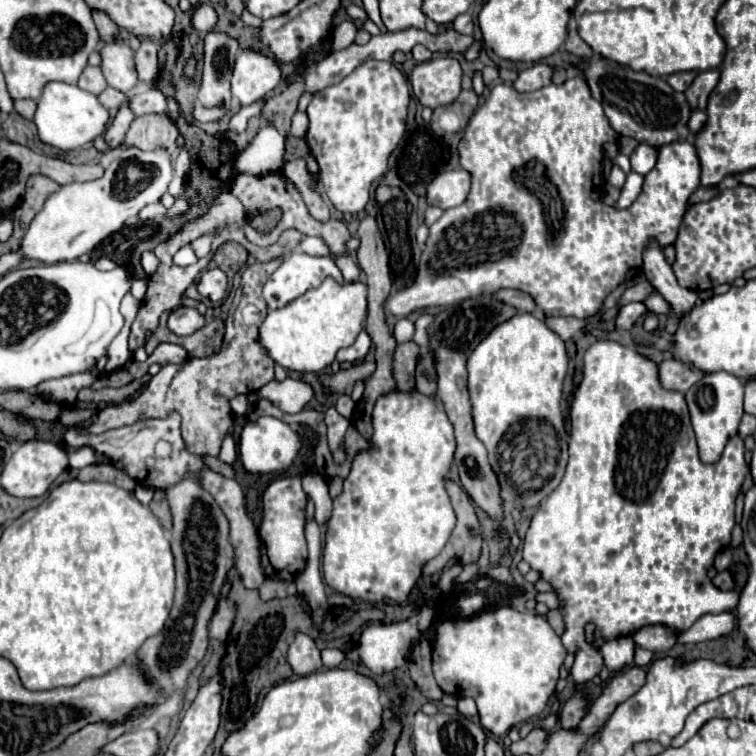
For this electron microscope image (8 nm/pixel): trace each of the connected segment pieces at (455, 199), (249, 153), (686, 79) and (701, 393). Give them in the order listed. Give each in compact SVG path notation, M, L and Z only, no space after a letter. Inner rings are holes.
M458 168L450 172L440 172L430 184L428 184L428 204L440 206L440 208L454 208L460 206L472 186L470 172Z
M264 118L260 132L256 134L256 138L250 142L248 148L244 148L238 156L236 156L236 170L238 174L268 174L268 172L276 172L282 168L282 154L284 154L284 136Z
M678 72L678 74L672 74L666 78L666 82L676 88L676 92L684 92L696 78L696 72Z
M712 372L706 374L700 382L696 382L686 394L686 402L690 408L692 426L698 440L700 460L712 464L720 458L726 442L738 434L738 424L744 414L744 382L728 372Z

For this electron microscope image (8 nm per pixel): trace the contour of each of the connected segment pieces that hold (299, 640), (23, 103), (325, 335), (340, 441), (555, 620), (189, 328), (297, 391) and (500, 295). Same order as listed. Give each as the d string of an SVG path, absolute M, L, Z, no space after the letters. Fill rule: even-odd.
M296 632L294 642L288 648L288 662L296 676L308 676L322 668L320 650L316 642L304 632Z
M16 100L14 102L14 108L20 116L32 120L34 118L34 112L36 112L36 102L34 100Z
M326 278L318 288L308 290L304 296L292 300L290 304L268 310L266 320L262 322L260 346L268 352L268 356L286 370L294 372L322 372L328 368L336 352L354 344L356 336L362 330L362 318L366 316L366 284L336 284L336 280Z
M334 406L328 408L324 415L327 426L327 439L332 452L332 458L336 464L342 464L346 460L346 448L344 448L344 434L350 426L350 420L340 416Z
M550 610L547 614L547 620L556 634L558 634L558 636L561 636L564 632L564 621L559 610Z
M180 308L170 314L168 328L180 336L190 336L206 324L206 318L196 308Z
M291 377L286 378L284 382L268 382L260 390L260 394L272 400L280 410L291 414L301 411L314 396L309 384Z
M508 288L508 290L498 290L494 296L498 300L504 300L506 304L512 304L518 312L536 312L536 302L526 292Z

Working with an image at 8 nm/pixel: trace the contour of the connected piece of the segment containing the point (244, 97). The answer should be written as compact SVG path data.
M244 48L234 66L232 96L242 106L248 106L272 92L278 86L280 76L280 62L274 56Z

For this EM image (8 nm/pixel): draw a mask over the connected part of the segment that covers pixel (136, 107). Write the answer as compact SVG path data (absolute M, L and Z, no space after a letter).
M148 88L140 94L132 94L128 100L130 110L134 112L134 116L144 116L144 114L152 114L152 112L166 112L166 96L158 90L158 88Z

